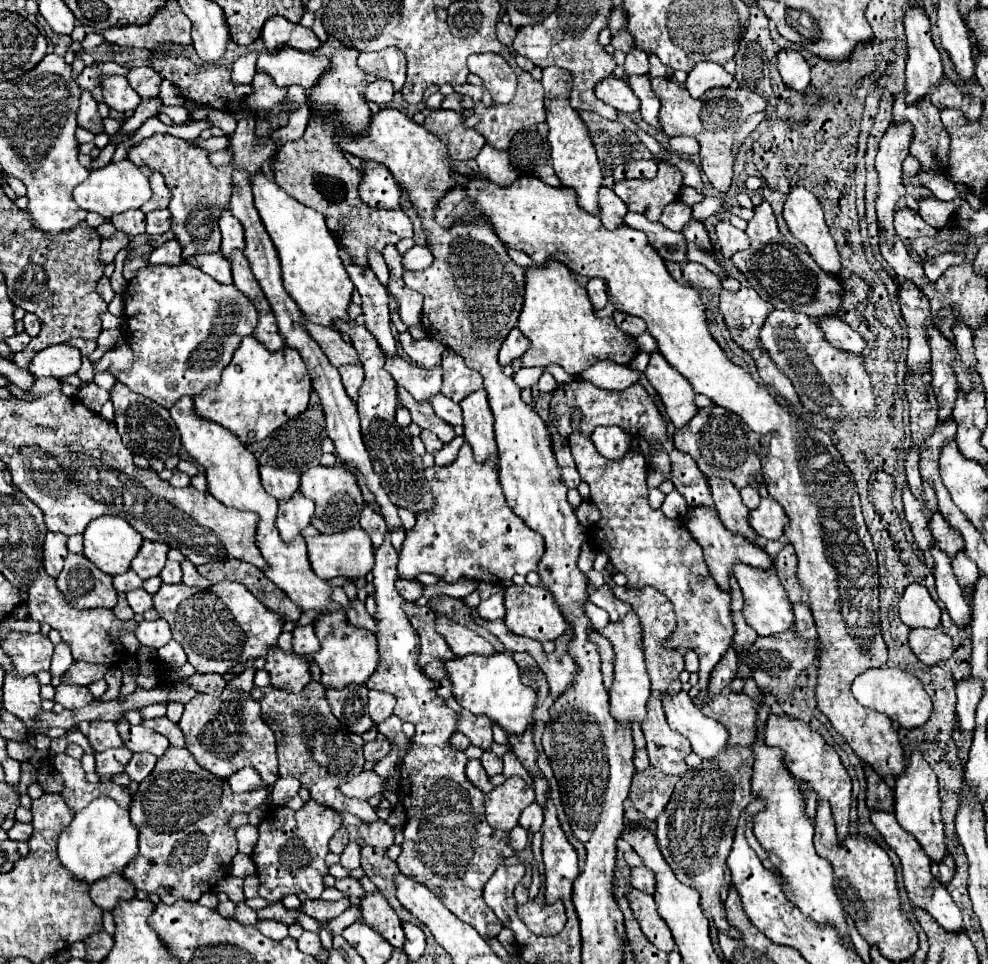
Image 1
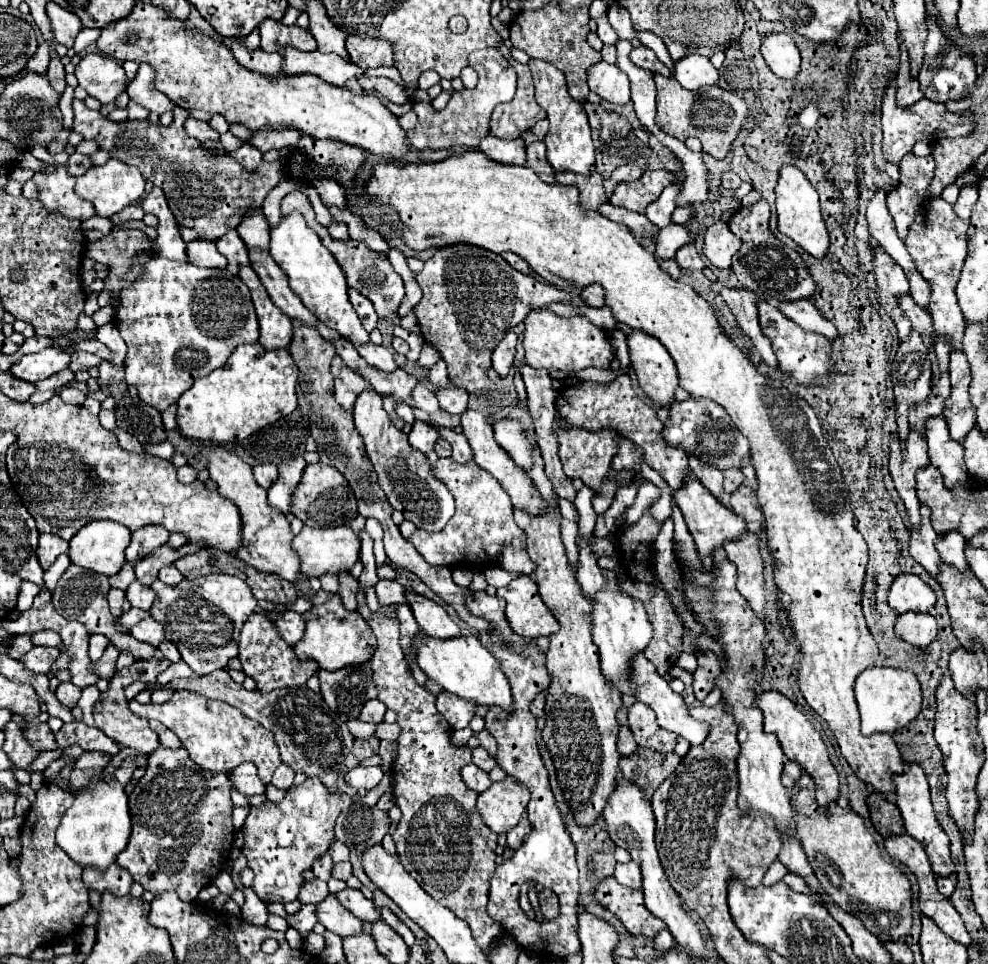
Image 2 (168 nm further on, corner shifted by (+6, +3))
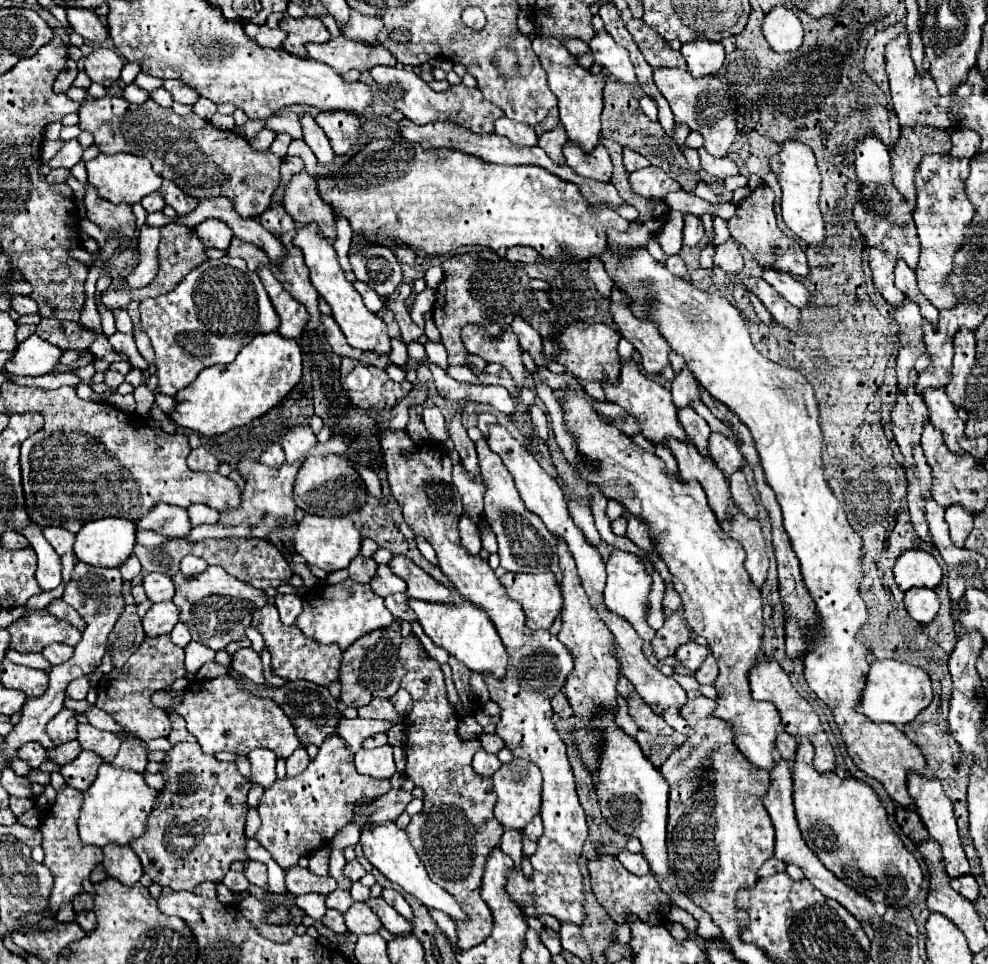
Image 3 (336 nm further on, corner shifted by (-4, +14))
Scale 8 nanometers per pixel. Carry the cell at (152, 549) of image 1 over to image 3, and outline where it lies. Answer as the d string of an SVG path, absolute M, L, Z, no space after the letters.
M155 504L149 514L145 514L139 524L139 530L153 530L167 538L183 538L191 530L191 522L185 508L171 504Z

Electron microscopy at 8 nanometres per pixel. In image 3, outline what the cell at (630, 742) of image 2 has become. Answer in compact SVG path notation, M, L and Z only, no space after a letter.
M617 696L617 710L615 710L617 714L615 714L615 724L625 732L625 734L629 734L629 736L633 736L635 738L635 734L639 732L639 728L637 728L637 724L631 720L631 716L627 714L627 702L621 698L621 696Z

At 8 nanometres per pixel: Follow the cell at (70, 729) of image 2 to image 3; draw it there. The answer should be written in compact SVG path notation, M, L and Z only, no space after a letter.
M79 724L79 744L83 750L95 752L103 762L111 762L117 756L121 740L115 734L93 728L91 724Z

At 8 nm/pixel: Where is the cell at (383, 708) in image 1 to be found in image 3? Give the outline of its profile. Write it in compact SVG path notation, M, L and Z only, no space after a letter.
M375 698L367 706L359 708L359 718L373 718L373 720L387 720L387 722L401 722L401 716L395 712L393 704L389 700Z

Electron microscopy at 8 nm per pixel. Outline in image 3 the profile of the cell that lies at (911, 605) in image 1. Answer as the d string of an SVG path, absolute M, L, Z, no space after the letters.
M907 550L895 562L895 582L907 592L913 586L935 588L941 582L941 566L923 550Z

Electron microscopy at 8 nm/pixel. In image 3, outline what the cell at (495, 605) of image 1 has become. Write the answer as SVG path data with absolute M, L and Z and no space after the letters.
M405 432L397 434L381 434L381 448L385 458L385 470L389 488L395 500L401 506L403 518L409 528L423 536L437 552L439 566L453 582L457 592L485 608L489 618L493 620L509 656L507 672L503 678L495 678L493 674L483 674L483 680L489 688L491 700L501 706L501 720L497 722L497 734L503 738L505 746L513 752L513 756L535 762L543 774L543 836L537 842L537 852L531 856L533 878L527 880L521 870L513 868L509 872L507 892L517 904L525 904L525 912L529 916L551 914L561 922L573 922L577 926L583 924L583 876L579 872L577 860L581 856L581 846L587 838L585 812L579 804L575 792L575 780L571 772L571 764L567 760L565 742L561 740L555 724L551 700L531 686L551 686L551 696L555 696L569 672L573 670L573 658L565 644L557 640L557 636L547 630L531 630L525 624L525 614L517 602L505 598L505 588L499 578L481 556L469 554L461 546L459 538L459 518L463 514L463 504L457 494L457 488L451 482L451 460L441 444L429 444L429 450L423 452L423 446L417 446Z

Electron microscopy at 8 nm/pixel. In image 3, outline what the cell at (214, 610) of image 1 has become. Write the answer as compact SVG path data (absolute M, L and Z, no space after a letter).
M209 566L205 574L199 576L183 576L177 572L173 576L175 582L175 596L173 602L179 608L179 620L189 626L193 640L213 648L221 650L231 640L239 640L245 636L245 628L251 624L251 616L255 608L265 606L265 594L253 586L245 586L245 582L237 582L233 576L225 574L225 570L217 566Z

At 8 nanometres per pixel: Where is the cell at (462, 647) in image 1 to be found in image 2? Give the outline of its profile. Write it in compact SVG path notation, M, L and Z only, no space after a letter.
M407 591L407 603L413 609L413 615L419 623L419 627L433 639L455 639L461 635L459 625L453 623L453 619L447 615L447 611L437 605L435 601L415 593Z

